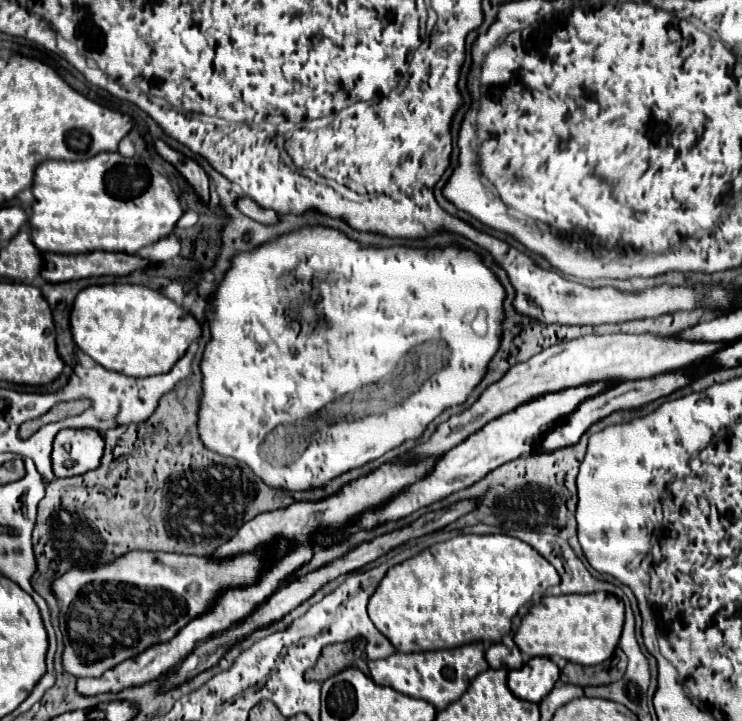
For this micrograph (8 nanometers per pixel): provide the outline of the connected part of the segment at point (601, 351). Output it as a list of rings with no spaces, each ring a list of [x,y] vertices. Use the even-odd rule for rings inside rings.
[[[606,334],[606,336],[580,336],[576,340],[556,344],[552,348],[542,350],[526,362],[512,366],[498,382],[490,384],[482,396],[462,414],[450,416],[442,422],[428,442],[414,446],[408,456],[436,456],[440,458],[450,448],[464,442],[470,434],[478,432],[482,426],[492,422],[494,418],[538,398],[544,394],[560,392],[574,386],[586,386],[594,382],[628,382],[628,380],[644,380],[658,376],[662,372],[672,372],[682,368],[684,364],[692,364],[692,360],[702,360],[716,352],[716,348],[724,348],[726,344],[688,344],[686,340],[676,340],[674,336],[652,336],[652,334]]]

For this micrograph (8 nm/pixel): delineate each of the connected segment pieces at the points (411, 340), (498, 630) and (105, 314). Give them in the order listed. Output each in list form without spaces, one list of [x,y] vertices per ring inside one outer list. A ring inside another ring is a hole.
[[[304,228],[278,240],[250,251],[241,250],[232,258],[226,278],[216,290],[216,296],[208,306],[208,322],[212,340],[206,344],[202,358],[202,398],[198,414],[198,432],[206,448],[232,456],[246,462],[256,476],[274,488],[286,490],[308,490],[324,486],[328,480],[348,472],[350,468],[362,466],[370,460],[380,458],[388,450],[400,446],[408,438],[418,438],[426,426],[448,406],[462,404],[468,394],[478,386],[486,374],[486,366],[500,348],[500,326],[504,320],[502,302],[504,288],[496,280],[494,272],[482,264],[476,252],[448,246],[444,250],[416,250],[406,246],[390,248],[360,248],[358,242],[348,240],[344,234],[332,228]],[[302,304],[310,304],[316,318],[296,314]],[[352,400],[356,410],[340,410],[344,402]]]
[[[464,534],[390,568],[368,602],[368,616],[400,652],[456,648],[470,642],[496,644],[510,632],[512,618],[520,606],[544,596],[544,592],[556,584],[560,584],[560,576],[552,564],[522,540],[506,534]]]
[[[102,284],[102,286],[88,286],[80,296],[76,296],[76,304],[70,316],[70,330],[74,336],[76,346],[94,358],[100,366],[112,372],[120,372],[134,378],[146,378],[156,374],[166,374],[170,368],[184,356],[192,342],[196,342],[202,334],[200,324],[196,318],[176,302],[172,302],[162,292],[136,286],[136,284]]]

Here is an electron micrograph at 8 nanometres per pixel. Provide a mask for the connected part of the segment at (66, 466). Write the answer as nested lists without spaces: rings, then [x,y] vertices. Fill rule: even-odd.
[[[64,430],[54,438],[52,470],[56,478],[70,478],[100,466],[104,442],[100,432]]]

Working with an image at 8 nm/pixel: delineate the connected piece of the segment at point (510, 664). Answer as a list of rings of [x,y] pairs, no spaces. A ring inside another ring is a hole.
[[[514,648],[514,650],[508,654],[508,658],[504,660],[504,666],[506,666],[508,670],[516,670],[516,668],[522,668],[522,666],[524,666],[524,658],[522,658],[522,654],[520,654],[518,648]]]

